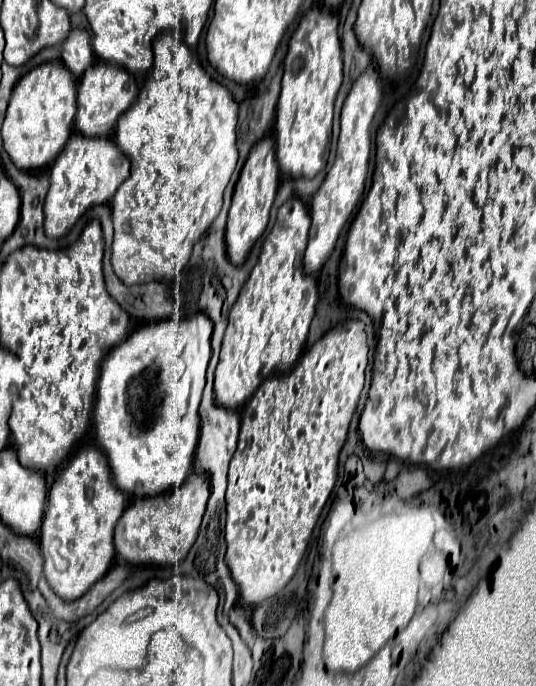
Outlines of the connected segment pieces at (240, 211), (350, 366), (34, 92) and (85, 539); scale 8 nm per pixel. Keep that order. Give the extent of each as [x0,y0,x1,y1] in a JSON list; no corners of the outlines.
[[226,138,280,266],[226,320,368,606],[2,62,76,172],[40,448,126,600]]

